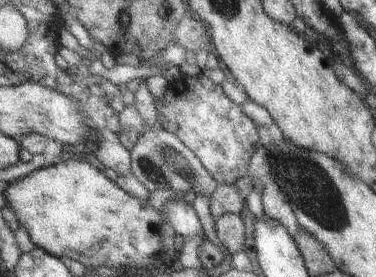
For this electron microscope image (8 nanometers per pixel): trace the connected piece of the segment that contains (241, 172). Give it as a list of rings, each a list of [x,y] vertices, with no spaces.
[[[201,73],[198,76],[184,75],[168,83],[163,97],[157,99],[155,105],[163,130],[177,135],[218,184],[236,184],[247,176],[249,161],[259,147],[258,129],[255,122],[241,111],[241,106],[223,93],[221,84]]]

